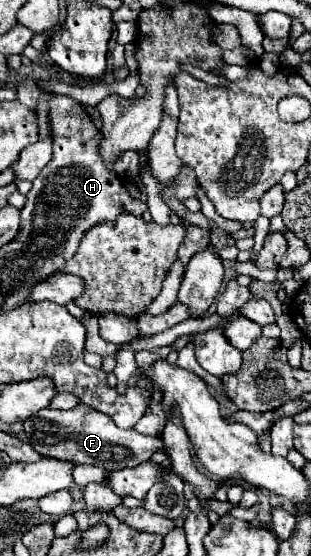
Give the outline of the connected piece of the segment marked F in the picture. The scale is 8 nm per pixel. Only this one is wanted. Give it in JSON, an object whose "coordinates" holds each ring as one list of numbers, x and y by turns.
{"coordinates":[[78,404,76,408,70,408,70,410,54,410,54,408,42,408,42,412,36,412,34,416,26,418,24,420,24,432,32,444,32,448,36,452,40,452,42,456,46,458,58,458,58,460,68,460,72,464,90,464,90,466,96,466,100,464,100,468,106,468,106,470,122,470,122,468,132,468,132,466,138,466,146,460,150,460,150,456,156,452,156,450,164,450,164,444,162,440,158,438,152,438,152,436,142,436,138,434,134,428,130,430,124,430,124,428,118,428,114,424,114,420,110,420,110,416,86,406,86,404]]}

